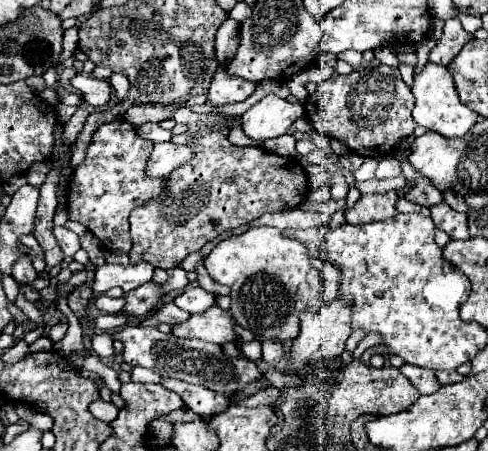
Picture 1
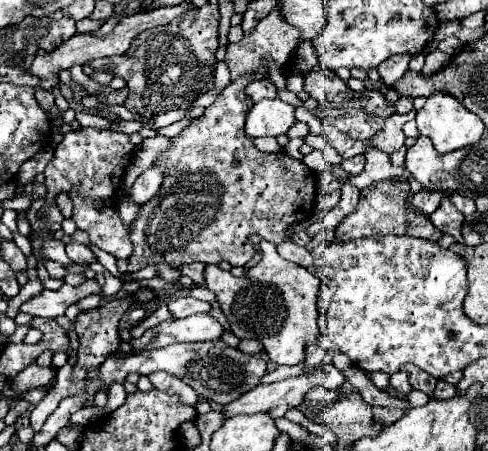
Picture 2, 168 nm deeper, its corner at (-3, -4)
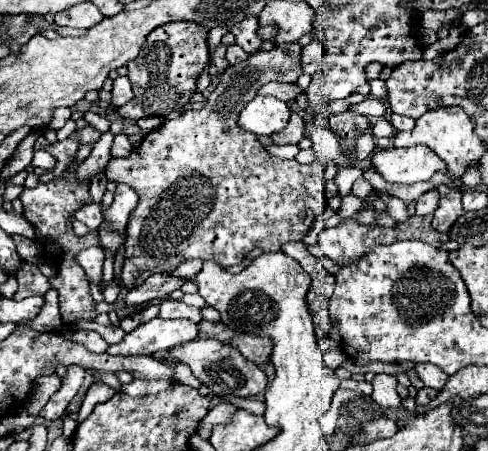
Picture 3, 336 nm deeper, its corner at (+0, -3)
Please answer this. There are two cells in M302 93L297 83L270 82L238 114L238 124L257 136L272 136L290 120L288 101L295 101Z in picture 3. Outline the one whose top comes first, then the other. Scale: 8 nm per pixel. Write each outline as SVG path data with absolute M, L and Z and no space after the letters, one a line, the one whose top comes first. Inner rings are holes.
M270 82L258 91L259 95L276 97L276 99L280 99L285 103L295 101L302 93L303 90L297 83L286 82Z
M255 95L238 114L238 124L257 136L272 136L288 124L292 109L276 97Z

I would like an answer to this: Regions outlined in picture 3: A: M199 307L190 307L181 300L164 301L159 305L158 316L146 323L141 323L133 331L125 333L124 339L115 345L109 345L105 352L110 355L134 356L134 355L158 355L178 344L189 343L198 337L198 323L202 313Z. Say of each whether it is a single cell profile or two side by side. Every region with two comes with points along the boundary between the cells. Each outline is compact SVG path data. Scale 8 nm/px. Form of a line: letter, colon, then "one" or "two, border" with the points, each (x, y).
A: two, border (156, 316), (165, 319), (186, 318), (196, 324)

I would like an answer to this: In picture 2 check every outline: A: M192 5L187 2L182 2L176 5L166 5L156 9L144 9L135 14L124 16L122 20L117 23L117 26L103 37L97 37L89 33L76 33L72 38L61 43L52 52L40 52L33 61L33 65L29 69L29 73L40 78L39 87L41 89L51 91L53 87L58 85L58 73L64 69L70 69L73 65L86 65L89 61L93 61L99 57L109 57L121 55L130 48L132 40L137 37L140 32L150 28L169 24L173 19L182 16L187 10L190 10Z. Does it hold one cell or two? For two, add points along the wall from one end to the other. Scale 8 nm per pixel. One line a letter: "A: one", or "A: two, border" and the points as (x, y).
A: one

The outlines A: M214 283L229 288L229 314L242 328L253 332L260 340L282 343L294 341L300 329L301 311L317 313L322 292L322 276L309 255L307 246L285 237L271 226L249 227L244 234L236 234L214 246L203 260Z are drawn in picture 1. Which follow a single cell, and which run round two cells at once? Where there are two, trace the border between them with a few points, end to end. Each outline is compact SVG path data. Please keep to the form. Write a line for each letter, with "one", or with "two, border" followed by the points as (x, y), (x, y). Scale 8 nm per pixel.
A: one

